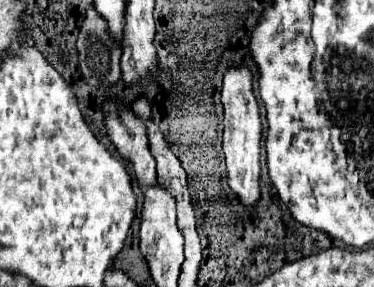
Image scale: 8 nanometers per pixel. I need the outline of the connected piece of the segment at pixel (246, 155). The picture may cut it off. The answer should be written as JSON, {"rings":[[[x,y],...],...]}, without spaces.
{"rings":[[[241,64],[229,68],[223,78],[221,102],[225,108],[225,130],[223,130],[223,152],[227,162],[227,184],[235,192],[241,206],[253,208],[261,198],[259,186],[259,142],[261,142],[261,120],[259,106],[251,86],[251,72]]]}

